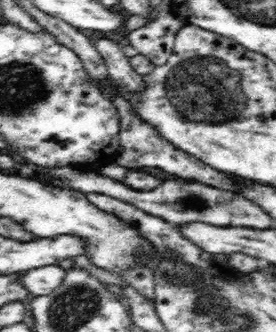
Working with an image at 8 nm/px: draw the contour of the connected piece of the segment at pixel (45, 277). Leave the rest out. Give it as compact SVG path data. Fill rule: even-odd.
M57 264L23 272L19 277L20 284L28 293L39 297L52 293L63 279L65 279L65 270Z

